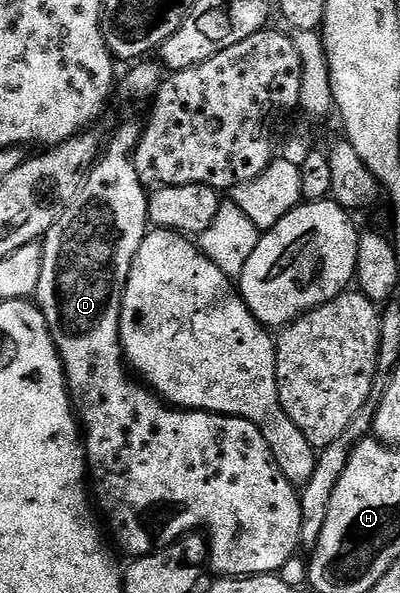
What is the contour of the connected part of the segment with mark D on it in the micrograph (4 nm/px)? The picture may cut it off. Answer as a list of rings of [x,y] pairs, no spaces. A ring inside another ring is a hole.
[[[131,117],[131,118],[129,118],[129,119],[128,119],[128,121],[123,121],[123,122],[121,122],[121,123],[120,123],[120,125],[119,125],[119,126],[117,126],[117,127],[116,127],[116,129],[115,129],[115,134],[113,134],[113,135],[112,135],[112,137],[111,137],[111,141],[110,141],[110,137],[109,137],[109,140],[108,140],[108,141],[107,141],[107,142],[106,142],[106,145],[105,145],[105,148],[104,148],[104,149],[103,149],[103,150],[102,150],[102,153],[101,153],[101,156],[100,156],[100,158],[99,158],[99,160],[98,160],[98,161],[96,161],[96,162],[95,162],[95,166],[93,166],[93,167],[92,167],[92,168],[91,168],[91,173],[90,173],[90,174],[89,174],[89,176],[87,176],[87,177],[86,177],[86,179],[85,179],[85,180],[84,180],[84,181],[83,181],[83,186],[81,186],[81,187],[80,187],[80,189],[79,189],[79,193],[78,193],[78,194],[77,194],[77,195],[76,195],[76,197],[75,197],[75,198],[74,198],[74,199],[73,199],[73,200],[72,200],[72,201],[71,201],[71,202],[69,202],[69,204],[67,204],[67,206],[66,206],[66,207],[65,207],[65,211],[64,211],[64,212],[63,212],[63,214],[62,214],[62,215],[61,215],[61,216],[60,216],[60,217],[59,217],[59,218],[58,218],[58,219],[57,219],[57,223],[53,223],[53,227],[52,227],[52,228],[51,228],[51,229],[50,229],[50,231],[48,231],[48,232],[47,232],[47,236],[46,236],[46,237],[44,237],[44,238],[42,238],[42,241],[41,241],[41,244],[42,244],[42,246],[43,246],[43,262],[42,262],[42,263],[41,263],[41,279],[40,279],[40,280],[39,280],[39,282],[38,282],[38,283],[37,283],[37,291],[36,291],[36,292],[35,292],[35,296],[34,296],[34,298],[33,298],[33,300],[34,300],[34,302],[35,302],[35,304],[36,304],[36,305],[38,305],[38,306],[39,306],[39,310],[40,310],[40,311],[41,311],[41,312],[43,312],[43,314],[44,314],[44,315],[45,315],[45,323],[46,323],[46,324],[47,324],[47,326],[48,326],[48,327],[49,327],[49,331],[50,331],[50,332],[51,332],[51,338],[52,338],[52,339],[53,339],[53,343],[54,343],[54,344],[55,344],[55,346],[56,346],[56,347],[57,347],[57,351],[58,351],[58,352],[59,352],[59,358],[60,358],[60,359],[61,359],[61,363],[62,363],[62,364],[63,364],[63,370],[64,370],[64,371],[65,371],[65,375],[66,375],[66,376],[67,376],[67,391],[68,391],[68,393],[70,393],[70,395],[71,395],[71,404],[72,404],[72,406],[73,406],[73,408],[74,408],[74,410],[75,410],[75,412],[76,412],[76,414],[77,414],[77,420],[78,420],[78,422],[79,422],[79,424],[80,424],[80,426],[81,426],[81,436],[82,436],[82,438],[83,438],[83,440],[84,440],[84,442],[85,442],[85,448],[86,448],[86,451],[87,451],[87,468],[88,468],[88,470],[89,470],[89,477],[90,477],[90,480],[91,480],[91,481],[92,481],[92,482],[93,482],[93,497],[94,497],[94,500],[95,500],[95,501],[96,501],[96,502],[97,502],[97,509],[98,509],[98,512],[99,512],[99,513],[100,513],[100,514],[101,514],[101,517],[102,517],[102,520],[103,520],[103,521],[104,521],[104,522],[105,522],[105,525],[106,525],[106,521],[105,521],[105,520],[107,520],[107,525],[108,525],[108,526],[107,526],[107,525],[106,525],[106,528],[107,528],[107,529],[108,529],[108,530],[109,530],[109,533],[110,533],[110,529],[109,529],[109,528],[111,528],[111,533],[112,533],[112,535],[113,535],[113,536],[115,536],[115,541],[116,541],[116,543],[117,543],[117,544],[119,544],[119,545],[120,545],[120,547],[121,547],[121,548],[123,548],[123,549],[124,549],[124,551],[125,551],[125,552],[127,552],[127,553],[131,553],[131,554],[130,554],[130,556],[131,556],[131,557],[132,557],[132,558],[136,558],[136,557],[148,557],[148,555],[150,555],[150,554],[151,554],[151,553],[158,553],[158,552],[159,552],[159,550],[160,550],[160,549],[164,549],[164,548],[165,548],[165,547],[166,547],[166,545],[171,545],[171,544],[172,544],[172,543],[174,543],[174,542],[175,542],[175,541],[178,541],[178,540],[179,540],[179,538],[180,538],[180,537],[182,537],[182,536],[183,536],[183,534],[184,534],[184,533],[193,533],[193,532],[196,532],[196,531],[202,531],[202,532],[203,532],[203,533],[204,533],[204,534],[205,534],[205,536],[206,536],[206,538],[207,538],[207,552],[208,552],[208,554],[209,554],[209,565],[210,565],[210,568],[211,568],[211,569],[212,569],[212,570],[213,570],[213,569],[214,569],[214,568],[215,568],[215,569],[216,569],[216,570],[215,570],[215,571],[214,571],[214,572],[215,572],[215,573],[216,573],[216,574],[218,574],[218,576],[221,576],[221,577],[248,577],[248,576],[249,576],[249,575],[261,575],[261,574],[262,574],[262,573],[278,573],[278,571],[279,571],[279,569],[280,569],[280,568],[281,568],[281,567],[285,567],[285,563],[289,563],[289,559],[290,559],[290,558],[291,558],[291,557],[294,557],[294,556],[296,556],[296,554],[298,554],[298,553],[299,553],[299,552],[300,552],[300,549],[301,549],[301,546],[300,546],[300,543],[299,543],[299,536],[300,536],[300,535],[301,535],[301,503],[300,503],[300,502],[299,502],[299,489],[298,489],[298,488],[296,488],[296,486],[293,486],[293,485],[291,485],[291,484],[290,484],[290,483],[289,483],[289,479],[285,479],[285,475],[281,475],[281,471],[280,471],[280,470],[279,470],[279,468],[278,468],[278,467],[277,467],[277,463],[276,463],[276,462],[275,462],[275,460],[274,460],[274,459],[273,459],[273,451],[272,451],[272,450],[271,450],[271,448],[270,448],[270,447],[269,447],[269,443],[268,443],[268,442],[267,442],[267,437],[266,437],[266,436],[265,436],[265,435],[261,435],[261,431],[260,431],[260,430],[259,430],[259,429],[258,429],[258,427],[256,427],[256,425],[255,425],[255,424],[254,424],[254,423],[252,423],[252,422],[251,422],[251,421],[246,421],[246,420],[245,420],[245,419],[241,419],[241,418],[240,418],[240,417],[230,417],[230,416],[229,416],[229,415],[225,415],[225,414],[224,414],[224,413],[202,413],[202,412],[201,412],[201,410],[200,410],[200,409],[176,409],[176,408],[174,408],[174,407],[172,407],[172,406],[170,406],[170,405],[168,405],[168,404],[167,404],[167,402],[166,402],[166,401],[164,401],[164,400],[163,400],[163,398],[162,398],[162,397],[160,397],[160,396],[159,396],[159,394],[158,394],[158,393],[156,393],[156,392],[154,392],[154,391],[152,391],[152,390],[151,390],[151,389],[150,389],[150,388],[148,388],[148,386],[147,386],[147,385],[146,385],[146,384],[143,384],[143,383],[140,383],[140,382],[139,382],[139,381],[138,381],[138,380],[136,380],[136,378],[135,378],[135,377],[134,377],[134,376],[132,376],[132,374],[131,374],[131,373],[130,373],[130,372],[129,372],[129,366],[128,366],[128,364],[127,364],[127,362],[126,362],[126,360],[125,360],[125,358],[124,358],[124,356],[123,356],[123,348],[122,348],[122,347],[121,347],[121,339],[120,339],[120,338],[119,338],[119,328],[120,328],[120,327],[121,327],[121,299],[122,299],[122,298],[123,298],[123,292],[124,292],[124,291],[125,291],[125,283],[126,283],[126,282],[127,282],[127,280],[128,280],[128,279],[129,279],[129,271],[130,271],[130,270],[131,270],[131,264],[132,264],[132,263],[133,263],[133,259],[134,259],[134,258],[135,258],[135,256],[136,256],[136,255],[137,255],[137,251],[138,251],[138,250],[139,250],[139,248],[140,248],[140,247],[141,247],[141,243],[142,243],[142,242],[143,242],[143,240],[144,240],[144,239],[145,239],[145,238],[146,238],[146,237],[147,237],[147,235],[148,235],[148,232],[149,232],[149,222],[148,222],[148,220],[147,220],[147,199],[148,199],[148,196],[149,196],[149,193],[148,193],[148,190],[147,190],[147,189],[146,189],[146,188],[145,188],[145,186],[143,186],[143,184],[142,184],[142,183],[141,183],[141,179],[140,179],[140,178],[139,178],[139,176],[138,176],[138,175],[137,175],[137,167],[136,167],[136,166],[135,166],[135,159],[134,159],[134,155],[135,155],[135,148],[136,148],[136,147],[137,147],[137,143],[138,143],[138,142],[139,142],[139,140],[140,140],[140,139],[141,139],[141,135],[142,135],[142,134],[143,134],[143,127],[144,127],[144,122],[143,122],[143,121],[142,121],[142,120],[140,120],[140,121],[138,121],[138,119],[137,119],[137,118],[135,118],[135,117]]]

